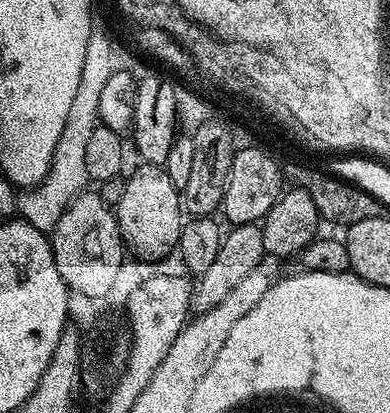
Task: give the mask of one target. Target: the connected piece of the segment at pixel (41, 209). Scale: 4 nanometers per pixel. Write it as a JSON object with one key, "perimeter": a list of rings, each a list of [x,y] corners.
{"perimeter":[[[100,31],[93,32],[90,43],[86,43],[82,79],[78,79],[78,92],[74,94],[74,103],[70,103],[70,115],[66,115],[66,127],[62,127],[62,135],[58,139],[58,147],[50,163],[50,171],[41,179],[39,185],[25,188],[16,199],[17,214],[45,235],[51,234],[72,198],[85,192],[89,184],[86,171],[86,143],[100,120],[98,98],[102,95],[103,85],[117,67],[118,61],[115,51],[112,50],[111,39]]]}

